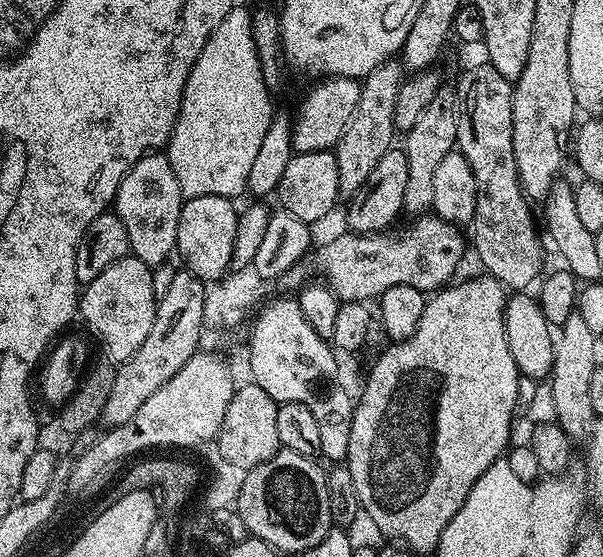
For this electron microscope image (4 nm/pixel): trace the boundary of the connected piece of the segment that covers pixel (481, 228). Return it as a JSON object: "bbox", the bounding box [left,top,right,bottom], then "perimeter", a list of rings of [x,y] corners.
{"bbox":[455,62,541,290],"perimeter":[[[487,62],[469,68],[455,83],[457,93],[457,148],[467,158],[475,174],[475,214],[471,221],[471,248],[477,251],[486,273],[497,279],[509,290],[525,290],[541,272],[541,240],[537,237],[539,224],[533,221],[531,201],[521,188],[515,166],[515,142],[513,141],[513,84],[499,70]]]}

